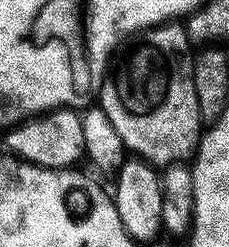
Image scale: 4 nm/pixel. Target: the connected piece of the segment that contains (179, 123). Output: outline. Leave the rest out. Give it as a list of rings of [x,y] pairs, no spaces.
[[[165,23],[137,32],[131,39],[125,40],[108,62],[108,72],[100,84],[98,107],[106,111],[110,123],[114,123],[114,131],[118,131],[125,150],[132,152],[133,149],[137,158],[153,167],[183,162],[195,154],[200,144],[202,118],[198,111],[198,95],[194,91],[193,60],[194,45],[188,39],[187,28],[180,23]]]

